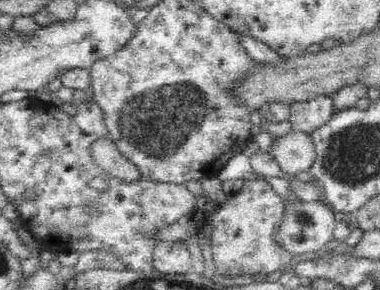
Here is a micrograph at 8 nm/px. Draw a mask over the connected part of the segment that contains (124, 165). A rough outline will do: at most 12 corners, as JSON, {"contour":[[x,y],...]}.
{"contour":[[109,138],[90,148],[94,163],[121,181],[142,178]]}

